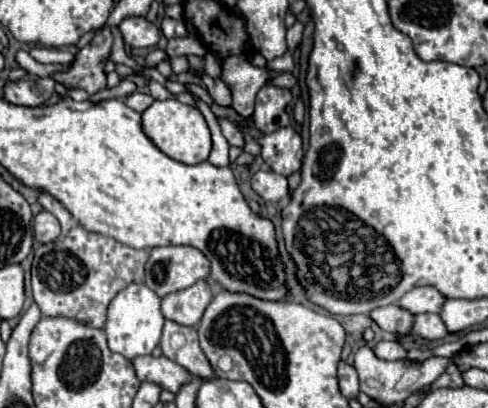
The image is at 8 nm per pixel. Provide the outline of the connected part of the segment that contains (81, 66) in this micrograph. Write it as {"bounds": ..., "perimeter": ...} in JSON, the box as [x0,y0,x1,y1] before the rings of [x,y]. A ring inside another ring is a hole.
{"bounds":[51,28,113,94],"perimeter":[[[103,28],[95,34],[95,38],[81,50],[77,50],[75,60],[69,64],[69,70],[55,72],[51,78],[63,84],[67,90],[83,88],[89,94],[95,94],[107,87],[105,64],[111,56],[113,34],[109,28]]]}

